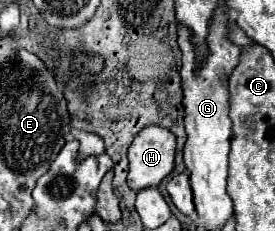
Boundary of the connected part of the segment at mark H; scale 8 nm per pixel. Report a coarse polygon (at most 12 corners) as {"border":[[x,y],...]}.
{"border":[[143,128],[129,148],[129,188],[173,172],[175,136]]}

